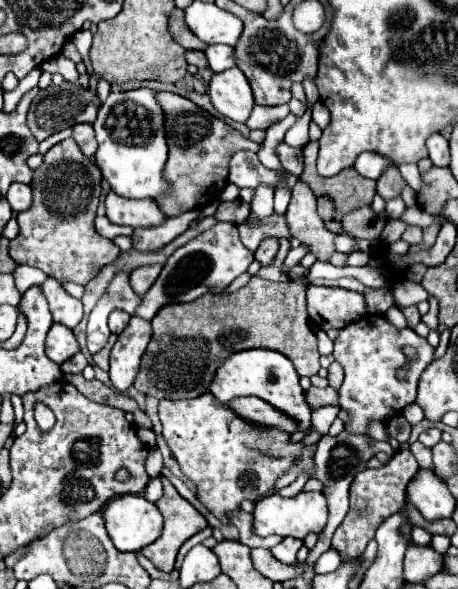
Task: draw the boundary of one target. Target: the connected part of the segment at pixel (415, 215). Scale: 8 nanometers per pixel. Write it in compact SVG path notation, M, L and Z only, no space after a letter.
M409 207L409 209L405 209L405 211L403 211L403 215L401 215L401 221L405 221L407 225L429 227L429 225L433 225L433 223L435 223L435 221L439 221L439 219L435 219L433 215L427 215L427 213L423 213L423 209L419 209L419 207Z

